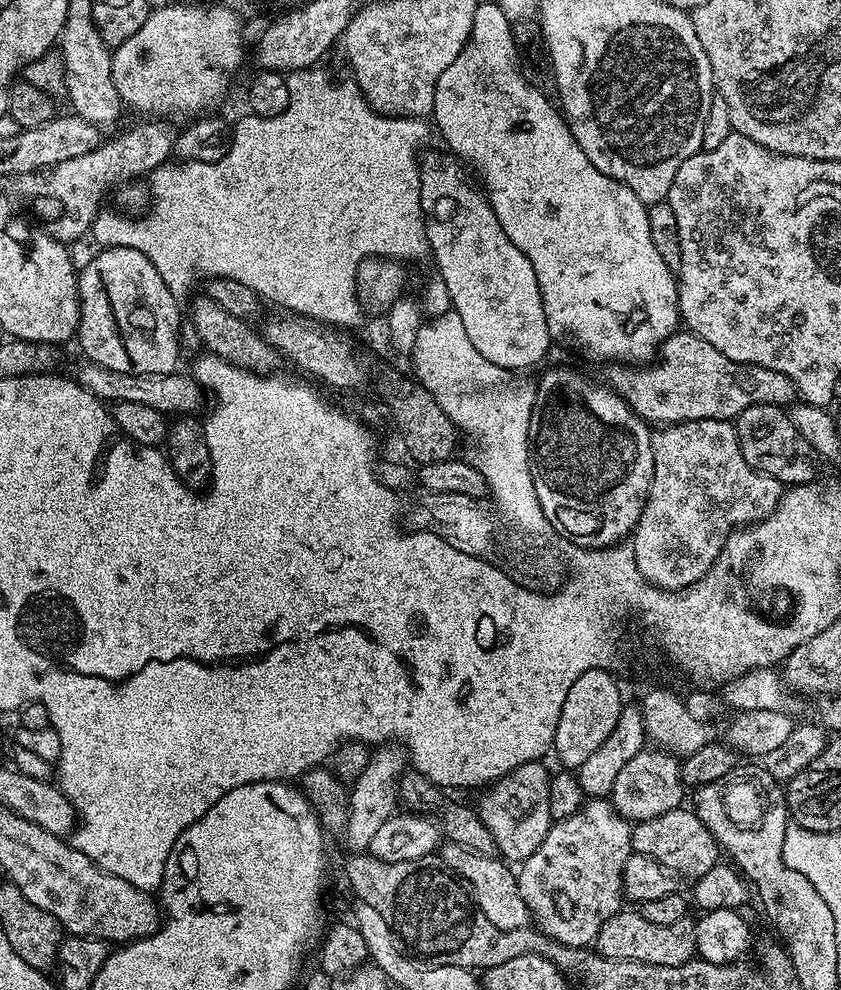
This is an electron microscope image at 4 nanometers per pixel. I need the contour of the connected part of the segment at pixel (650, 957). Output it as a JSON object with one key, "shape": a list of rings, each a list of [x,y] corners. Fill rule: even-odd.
{"shape":[[[621,910],[604,923],[596,935],[594,948],[605,960],[637,960],[643,964],[678,966],[696,956],[696,930],[693,921],[688,918],[670,926],[658,926],[654,922],[646,922],[639,911]]]}

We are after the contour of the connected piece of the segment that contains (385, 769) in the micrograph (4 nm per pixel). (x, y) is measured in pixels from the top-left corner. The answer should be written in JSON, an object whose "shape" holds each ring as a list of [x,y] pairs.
{"shape":[[[384,742],[377,748],[380,749],[369,755],[362,774],[354,781],[354,787],[348,793],[347,830],[342,842],[345,842],[350,848],[348,850],[354,854],[367,851],[370,839],[374,838],[382,823],[397,811],[400,779],[410,764],[407,751],[399,742]]]}

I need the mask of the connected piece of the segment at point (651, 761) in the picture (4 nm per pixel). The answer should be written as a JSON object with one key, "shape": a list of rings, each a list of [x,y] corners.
{"shape":[[[655,746],[645,747],[643,752],[634,754],[634,758],[622,766],[610,793],[610,803],[616,813],[629,822],[639,822],[681,807],[685,803],[686,785],[680,777],[680,766],[677,757]]]}

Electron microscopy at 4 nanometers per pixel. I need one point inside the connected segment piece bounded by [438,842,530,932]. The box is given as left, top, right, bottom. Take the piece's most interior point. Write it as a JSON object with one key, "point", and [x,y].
{"point":[495,890]}

